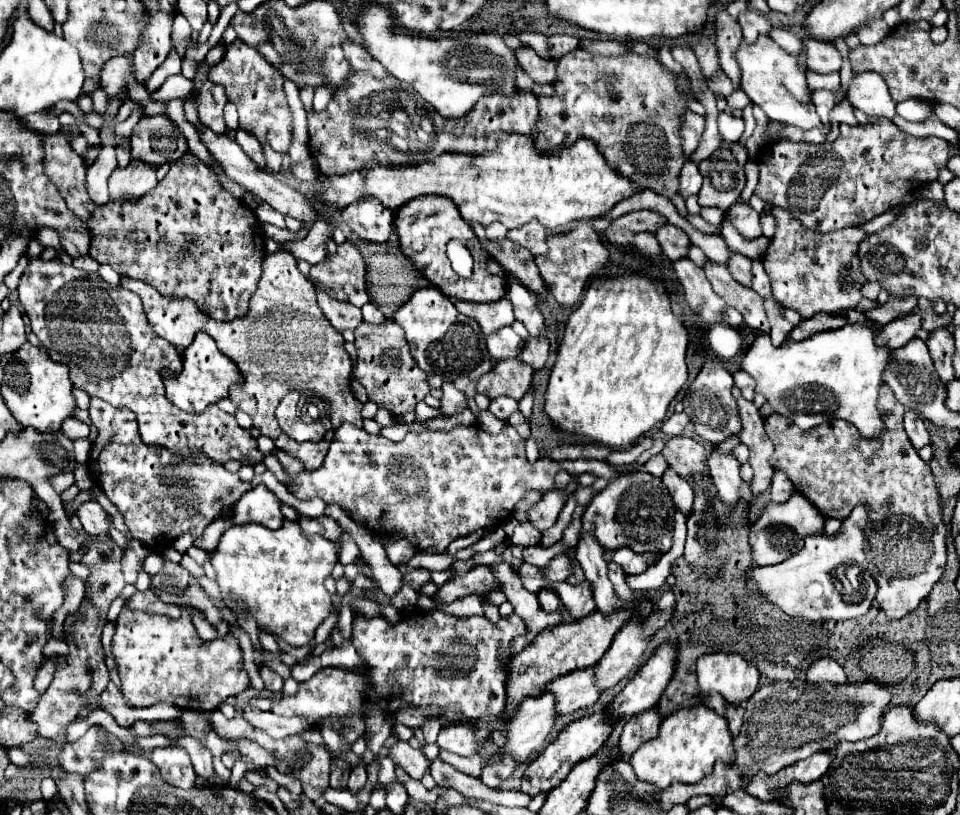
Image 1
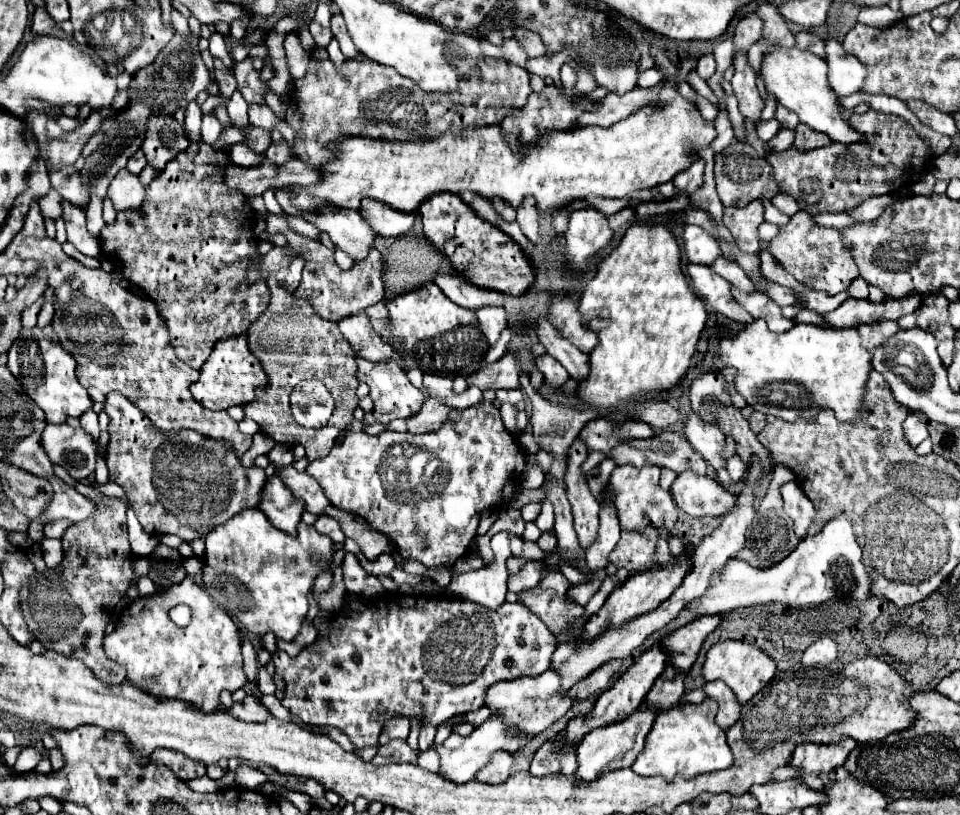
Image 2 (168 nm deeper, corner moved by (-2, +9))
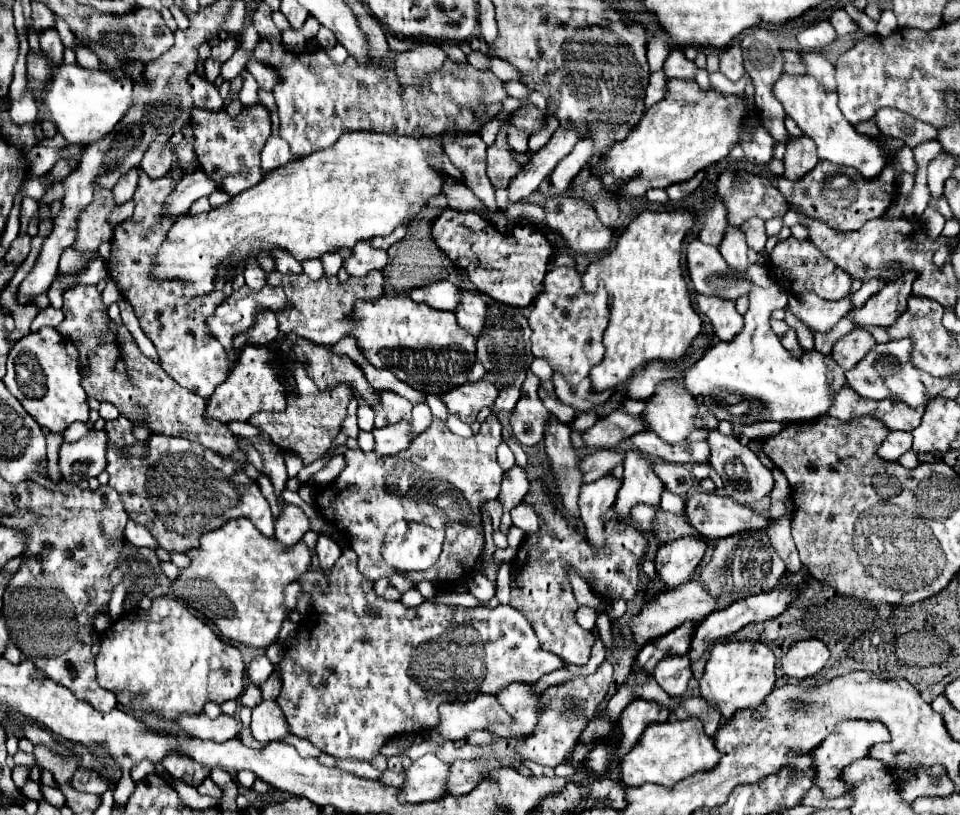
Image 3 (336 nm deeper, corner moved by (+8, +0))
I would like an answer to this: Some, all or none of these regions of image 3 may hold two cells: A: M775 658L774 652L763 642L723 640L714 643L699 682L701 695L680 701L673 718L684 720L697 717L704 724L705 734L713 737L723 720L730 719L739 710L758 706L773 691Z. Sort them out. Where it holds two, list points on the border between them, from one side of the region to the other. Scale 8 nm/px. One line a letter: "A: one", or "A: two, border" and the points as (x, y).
A: two, border (700, 695), (711, 700), (718, 707), (723, 719)

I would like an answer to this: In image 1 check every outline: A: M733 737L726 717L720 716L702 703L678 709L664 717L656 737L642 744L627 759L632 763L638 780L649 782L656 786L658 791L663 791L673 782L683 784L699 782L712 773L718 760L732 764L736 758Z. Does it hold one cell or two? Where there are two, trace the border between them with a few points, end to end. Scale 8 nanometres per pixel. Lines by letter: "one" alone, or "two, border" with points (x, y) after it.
A: one

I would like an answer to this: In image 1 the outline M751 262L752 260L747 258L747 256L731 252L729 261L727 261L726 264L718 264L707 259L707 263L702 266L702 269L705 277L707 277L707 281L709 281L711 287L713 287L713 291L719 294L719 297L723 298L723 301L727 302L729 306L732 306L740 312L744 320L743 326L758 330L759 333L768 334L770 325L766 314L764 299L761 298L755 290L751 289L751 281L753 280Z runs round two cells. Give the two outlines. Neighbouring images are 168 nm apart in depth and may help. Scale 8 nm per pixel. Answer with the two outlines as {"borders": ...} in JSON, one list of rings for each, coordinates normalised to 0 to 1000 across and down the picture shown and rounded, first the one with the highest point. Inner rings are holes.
{"borders":[[[[765,309],[760,310],[759,320],[756,321],[766,345],[781,355],[783,353],[782,345],[784,344],[782,321],[783,319],[778,317],[778,314]]],[[[736,318],[731,330],[743,357],[771,383],[775,393],[774,400],[790,405],[791,409],[801,409],[802,399],[796,367],[786,356],[766,345],[756,324],[748,324]]]]}

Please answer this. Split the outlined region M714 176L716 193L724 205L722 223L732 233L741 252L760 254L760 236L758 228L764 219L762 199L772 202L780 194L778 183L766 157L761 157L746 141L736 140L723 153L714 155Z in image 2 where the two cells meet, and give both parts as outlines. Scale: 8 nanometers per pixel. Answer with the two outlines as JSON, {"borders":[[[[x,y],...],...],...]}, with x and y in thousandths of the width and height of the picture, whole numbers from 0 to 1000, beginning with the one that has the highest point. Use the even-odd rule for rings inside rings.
{"borders":[[[[767,172],[753,188],[744,190],[744,216],[746,237],[754,254],[772,255],[789,245],[798,244],[804,248],[813,238],[810,225],[798,193],[793,193],[777,173]]],[[[793,245],[772,255],[754,254],[752,274],[763,286],[772,309],[792,312],[790,280],[796,272],[796,252]]]]}

